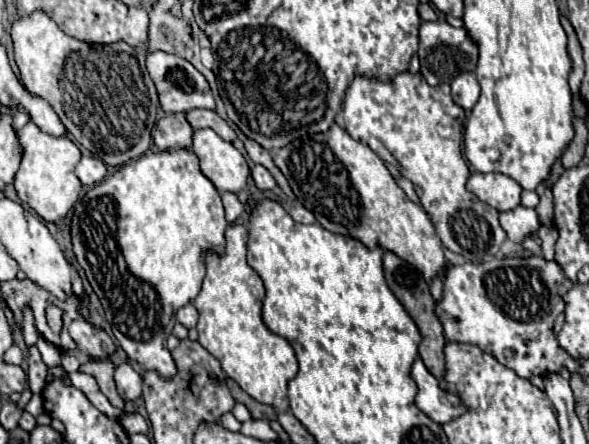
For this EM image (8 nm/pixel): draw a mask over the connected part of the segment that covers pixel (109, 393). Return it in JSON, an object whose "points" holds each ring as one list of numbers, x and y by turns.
{"points":[[91,359,87,365,81,365,79,371,81,371,81,373,89,373,89,375,95,377,95,381,97,381,101,393,109,399,109,403,111,403,113,407,119,407,119,409,125,407,125,401,119,397,119,393,117,393,117,389,115,389,115,381,113,381,113,371,115,371,115,367,113,367,111,361,107,361,107,359,105,359,105,361]]}

